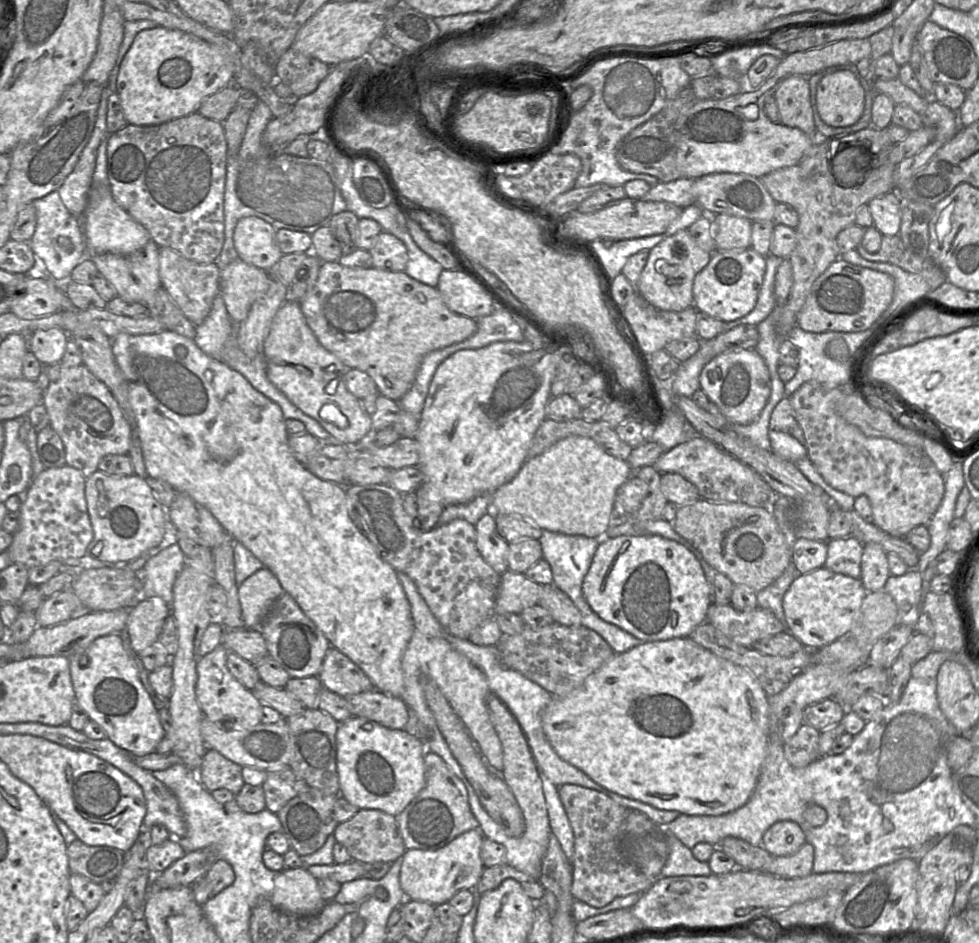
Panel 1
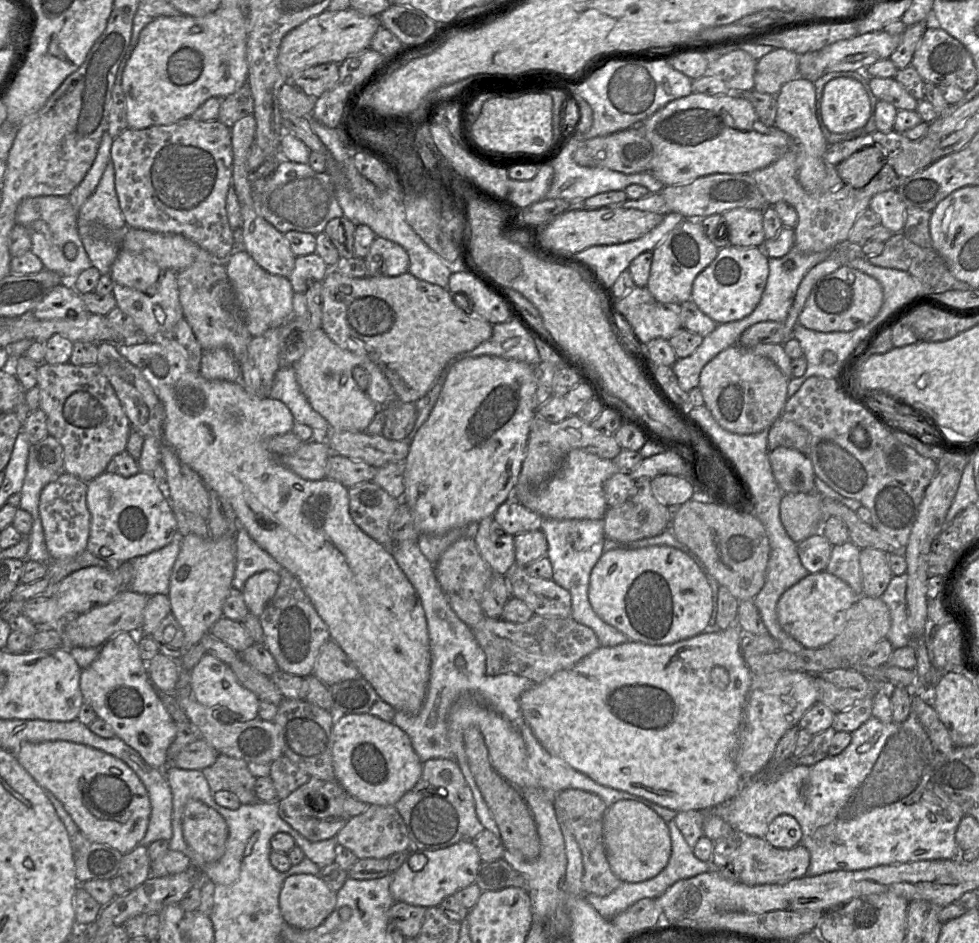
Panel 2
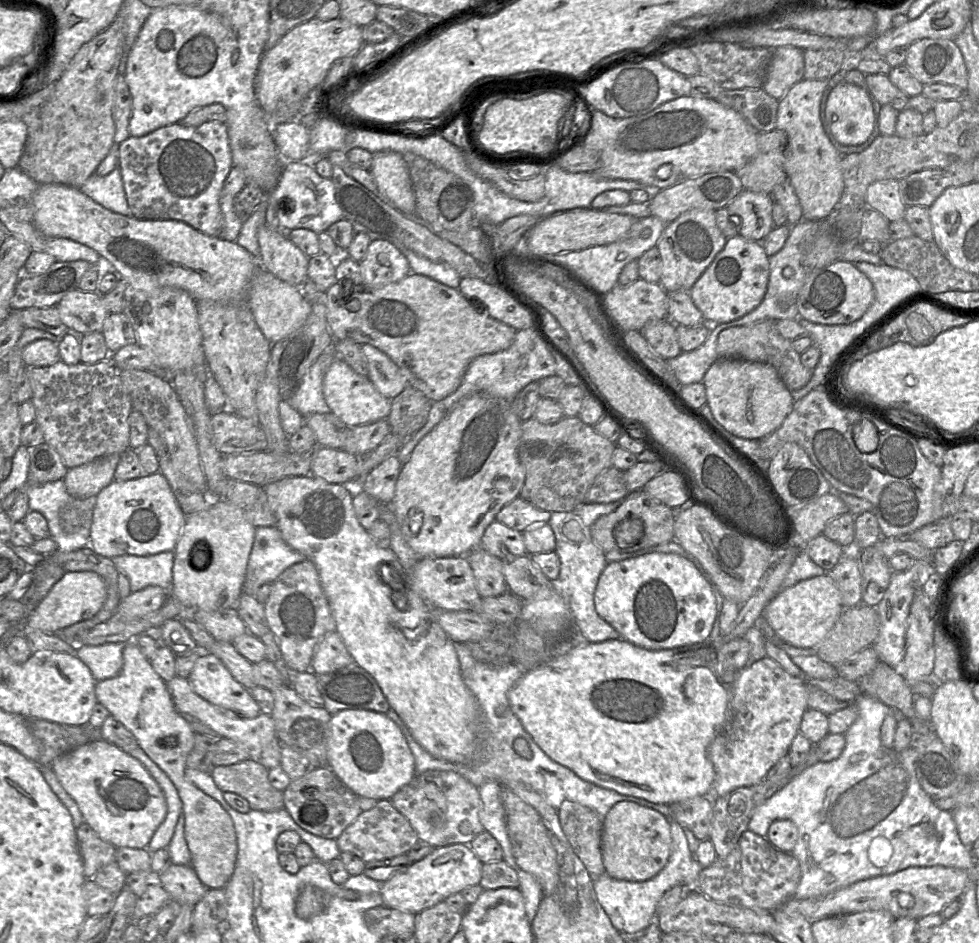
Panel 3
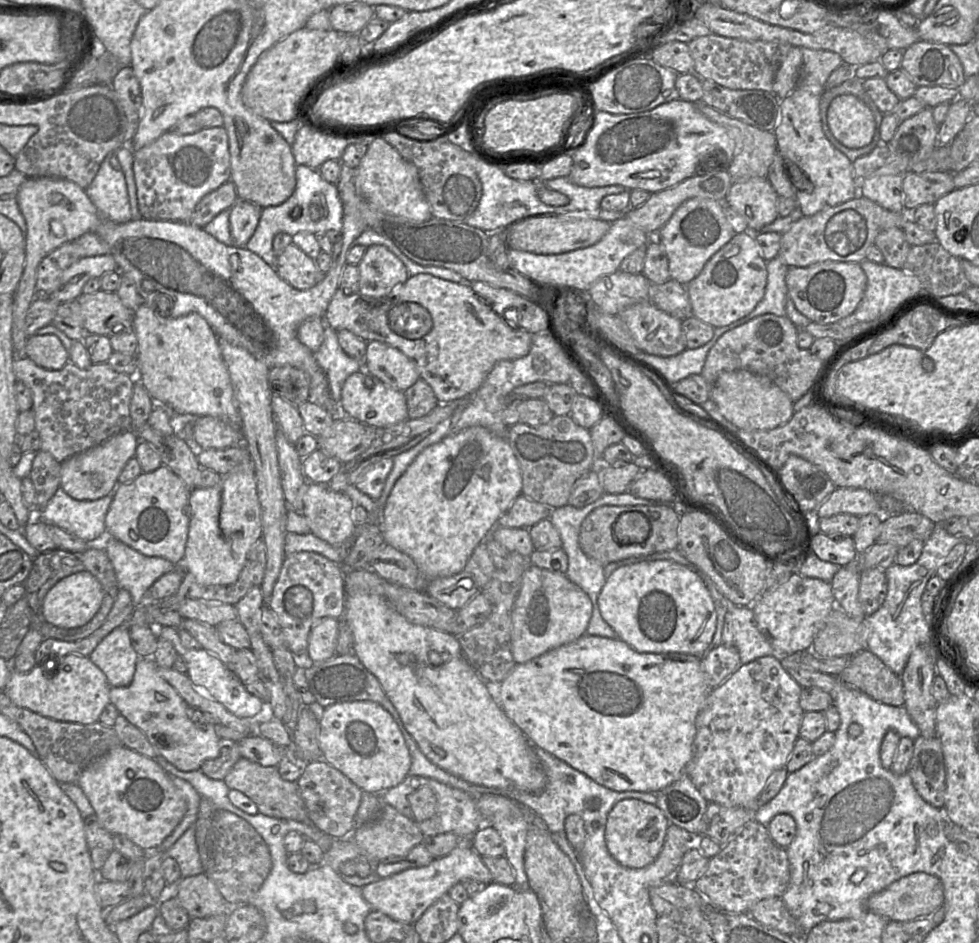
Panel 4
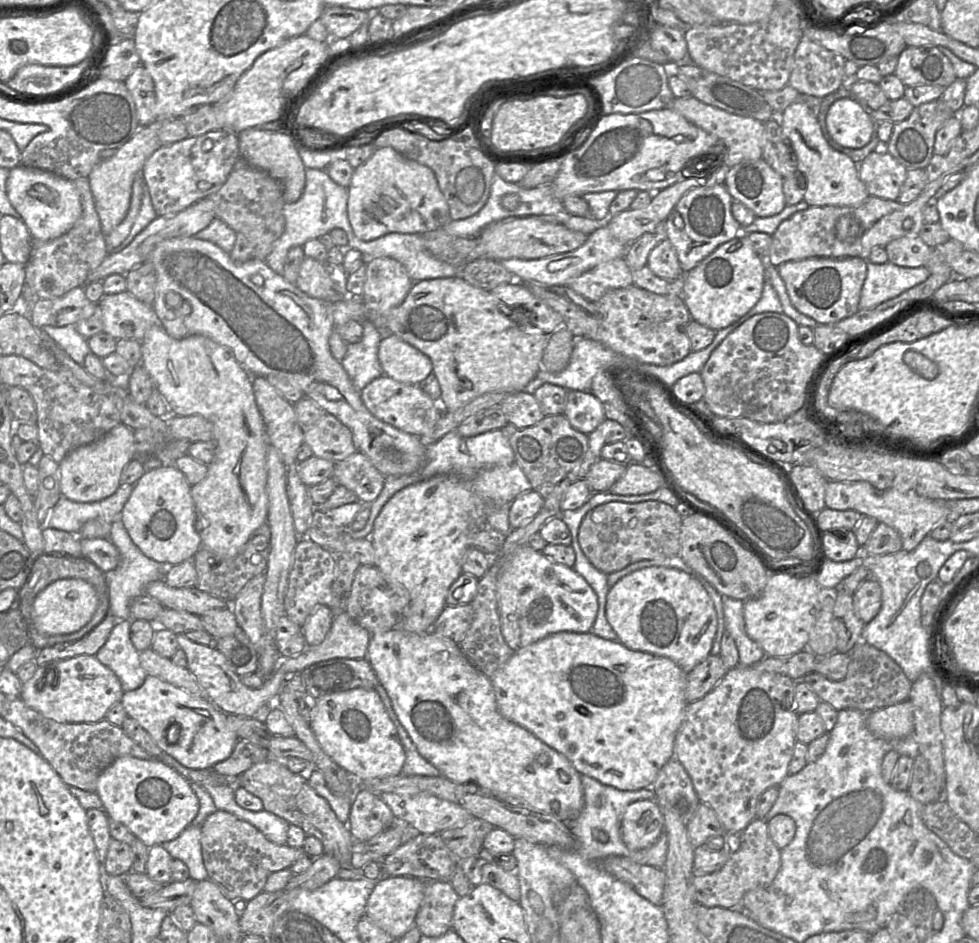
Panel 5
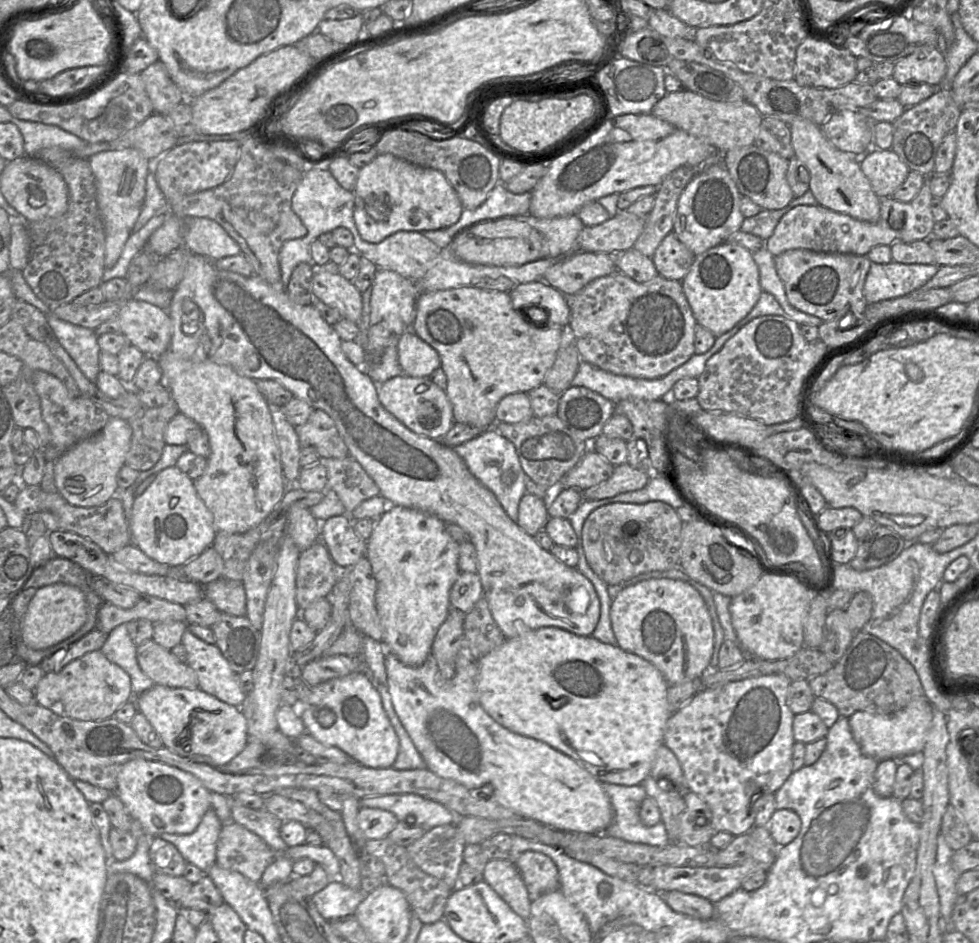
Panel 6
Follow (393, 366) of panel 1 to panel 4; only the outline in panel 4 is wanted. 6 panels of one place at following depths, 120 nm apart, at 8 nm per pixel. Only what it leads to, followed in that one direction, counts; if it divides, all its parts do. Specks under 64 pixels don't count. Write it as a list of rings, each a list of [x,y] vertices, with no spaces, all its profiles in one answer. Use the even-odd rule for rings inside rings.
[[[430,274],[410,276],[389,294],[374,298],[361,294],[345,294],[339,289],[324,314],[326,326],[335,330],[348,330],[359,338],[380,341],[397,348],[416,365],[420,378],[434,391],[439,403],[449,403],[471,396],[482,385],[494,365],[501,360],[515,360],[528,354],[532,334],[511,328],[489,305],[476,295],[470,283],[454,283]]]

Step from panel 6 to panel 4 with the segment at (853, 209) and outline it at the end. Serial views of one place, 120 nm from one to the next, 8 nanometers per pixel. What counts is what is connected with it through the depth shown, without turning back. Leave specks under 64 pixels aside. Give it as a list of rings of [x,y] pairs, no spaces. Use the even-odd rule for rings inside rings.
[[[795,88],[780,101],[780,118],[774,130],[778,153],[791,160],[808,175],[804,186],[795,185],[795,200],[804,216],[812,216],[831,206],[841,205],[859,194],[852,162],[825,136],[820,116],[820,98],[802,88]]]

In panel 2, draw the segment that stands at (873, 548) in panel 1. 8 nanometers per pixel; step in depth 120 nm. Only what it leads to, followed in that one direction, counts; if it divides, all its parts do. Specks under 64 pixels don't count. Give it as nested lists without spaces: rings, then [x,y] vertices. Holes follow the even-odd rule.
[[[862,549],[860,568],[863,594],[881,598],[894,576],[889,565],[889,555],[879,549]]]

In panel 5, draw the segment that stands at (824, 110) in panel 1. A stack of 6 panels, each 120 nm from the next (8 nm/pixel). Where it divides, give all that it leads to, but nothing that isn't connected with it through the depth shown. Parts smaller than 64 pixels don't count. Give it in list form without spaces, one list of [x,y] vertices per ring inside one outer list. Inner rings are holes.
[[[842,98],[835,101],[826,116],[829,135],[845,148],[861,149],[867,145],[875,126],[875,120],[855,99]]]

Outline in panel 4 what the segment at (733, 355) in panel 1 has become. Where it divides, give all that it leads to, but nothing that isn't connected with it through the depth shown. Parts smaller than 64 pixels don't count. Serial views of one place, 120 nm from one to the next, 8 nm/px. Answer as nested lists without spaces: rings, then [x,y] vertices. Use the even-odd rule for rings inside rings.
[[[746,370],[725,371],[711,386],[710,399],[733,425],[745,431],[771,430],[793,416],[793,401],[767,377]]]

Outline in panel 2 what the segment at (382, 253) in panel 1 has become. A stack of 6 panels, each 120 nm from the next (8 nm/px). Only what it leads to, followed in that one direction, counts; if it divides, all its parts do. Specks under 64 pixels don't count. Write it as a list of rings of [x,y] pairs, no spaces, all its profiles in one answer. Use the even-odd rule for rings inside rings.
[[[375,237],[364,260],[367,276],[394,277],[408,272],[406,250],[385,238]]]

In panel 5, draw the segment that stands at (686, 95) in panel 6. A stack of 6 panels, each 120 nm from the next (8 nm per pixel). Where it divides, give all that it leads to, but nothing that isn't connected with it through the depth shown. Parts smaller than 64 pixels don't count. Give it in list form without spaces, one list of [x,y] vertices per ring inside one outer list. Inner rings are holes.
[[[693,96],[674,98],[668,106],[681,114],[689,122],[718,137],[725,145],[723,166],[726,169],[745,162],[762,159],[764,146],[764,123],[747,117],[731,114],[714,106],[705,104]]]

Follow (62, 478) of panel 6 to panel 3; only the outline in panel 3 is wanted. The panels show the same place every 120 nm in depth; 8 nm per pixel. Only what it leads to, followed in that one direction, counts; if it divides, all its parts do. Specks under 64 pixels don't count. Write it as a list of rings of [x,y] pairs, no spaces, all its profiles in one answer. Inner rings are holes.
[[[111,454],[68,469],[64,482],[67,492],[77,499],[96,497],[114,478],[121,454]]]

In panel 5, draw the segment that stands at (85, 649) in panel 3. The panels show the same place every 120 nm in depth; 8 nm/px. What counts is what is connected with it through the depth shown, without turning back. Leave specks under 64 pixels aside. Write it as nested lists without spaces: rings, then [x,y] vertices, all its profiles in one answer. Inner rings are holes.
[[[119,620],[95,655],[119,678],[124,692],[138,689],[148,674],[140,664],[139,651],[130,639],[131,620]]]

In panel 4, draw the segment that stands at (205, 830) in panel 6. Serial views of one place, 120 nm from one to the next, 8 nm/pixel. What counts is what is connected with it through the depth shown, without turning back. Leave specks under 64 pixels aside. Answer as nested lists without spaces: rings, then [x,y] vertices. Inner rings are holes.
[[[195,825],[189,827],[165,854],[177,861],[182,877],[196,876],[204,871],[196,843]]]

